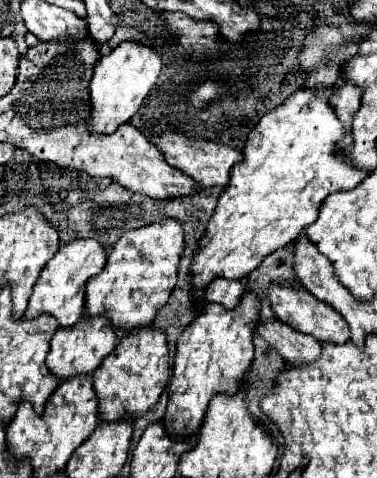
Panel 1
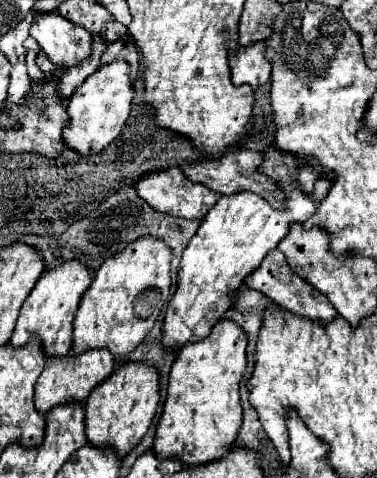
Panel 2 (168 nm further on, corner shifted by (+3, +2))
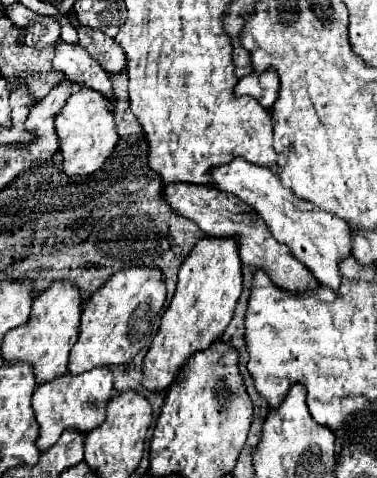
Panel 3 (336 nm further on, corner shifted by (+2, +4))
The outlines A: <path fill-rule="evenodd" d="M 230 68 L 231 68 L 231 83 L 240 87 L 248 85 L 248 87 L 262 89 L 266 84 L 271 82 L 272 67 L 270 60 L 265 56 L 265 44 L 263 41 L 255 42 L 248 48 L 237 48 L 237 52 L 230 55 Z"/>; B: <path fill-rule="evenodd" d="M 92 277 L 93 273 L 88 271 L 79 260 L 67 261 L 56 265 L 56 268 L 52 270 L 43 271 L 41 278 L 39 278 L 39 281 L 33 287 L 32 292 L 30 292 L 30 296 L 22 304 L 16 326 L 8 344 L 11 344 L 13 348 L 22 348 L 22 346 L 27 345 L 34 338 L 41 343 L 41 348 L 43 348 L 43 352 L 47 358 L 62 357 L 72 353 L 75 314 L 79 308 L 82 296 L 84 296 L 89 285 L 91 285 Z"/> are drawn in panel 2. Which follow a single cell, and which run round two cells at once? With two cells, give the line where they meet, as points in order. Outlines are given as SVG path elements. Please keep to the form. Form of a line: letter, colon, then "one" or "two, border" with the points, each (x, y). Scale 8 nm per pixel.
A: one
B: one

